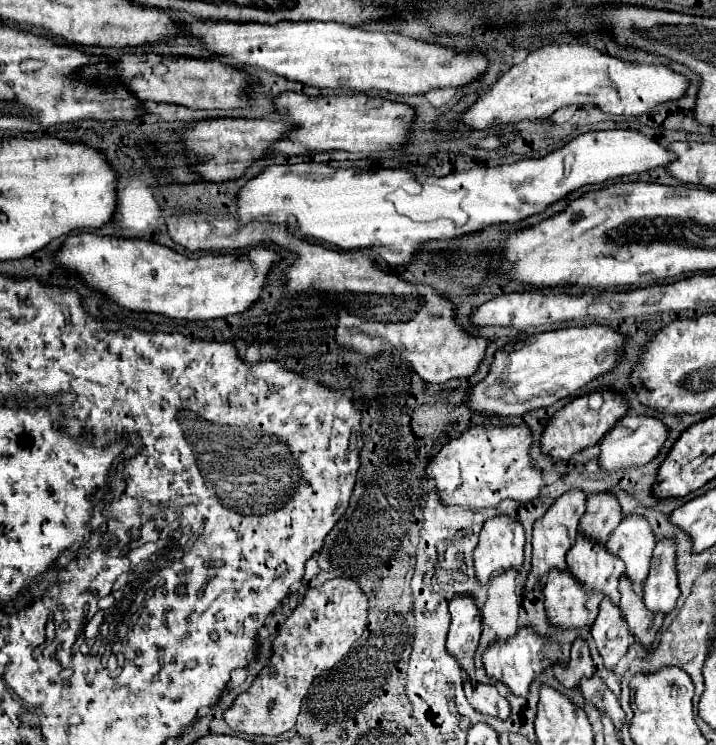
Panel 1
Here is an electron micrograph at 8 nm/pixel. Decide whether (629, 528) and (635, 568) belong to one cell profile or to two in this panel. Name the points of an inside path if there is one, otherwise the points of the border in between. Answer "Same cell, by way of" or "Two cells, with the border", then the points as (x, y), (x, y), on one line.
Same cell, by way of (632, 548)

